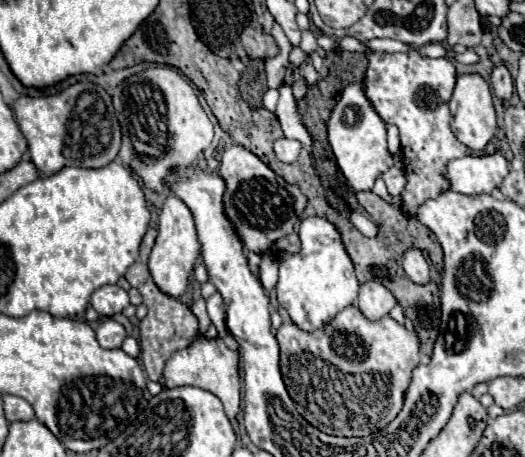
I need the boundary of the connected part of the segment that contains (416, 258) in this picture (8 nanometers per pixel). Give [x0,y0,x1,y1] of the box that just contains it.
[404,248,430,284]

